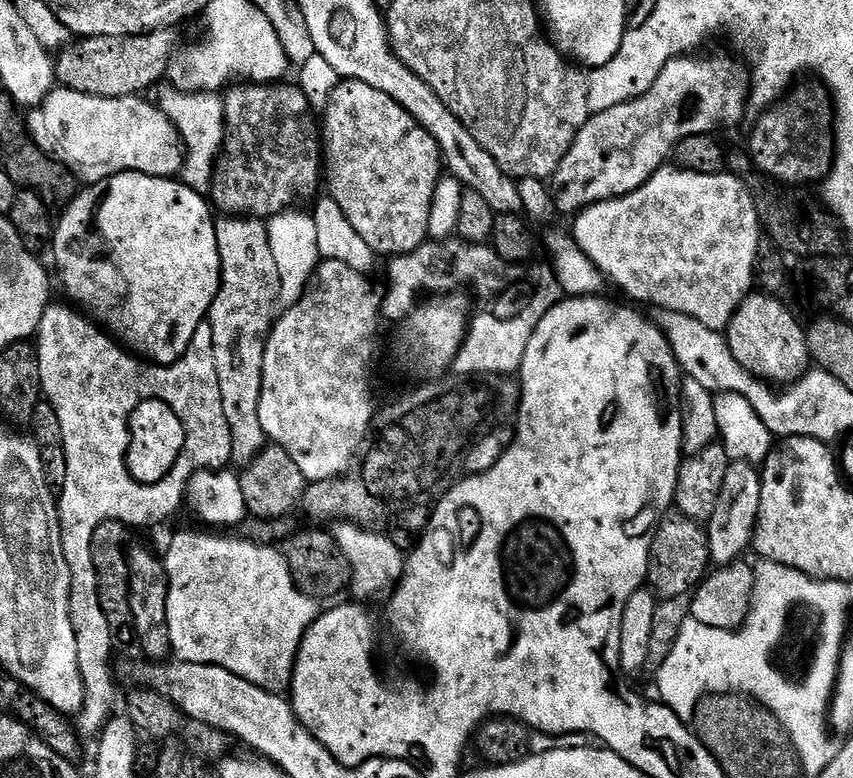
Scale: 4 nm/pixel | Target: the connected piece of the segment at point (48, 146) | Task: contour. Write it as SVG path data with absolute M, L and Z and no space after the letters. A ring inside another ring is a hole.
M53 87L40 105L31 109L32 117L26 124L36 145L56 157L65 168L84 172L111 174L128 169L151 176L175 177L183 169L185 155L180 154L180 140L176 137L177 125L164 115L155 103L147 104L139 95L102 98L75 92L73 88Z

